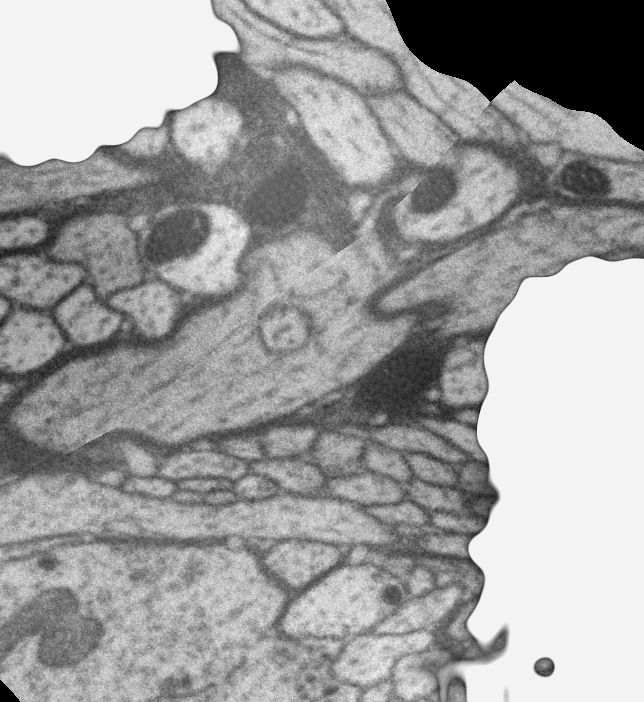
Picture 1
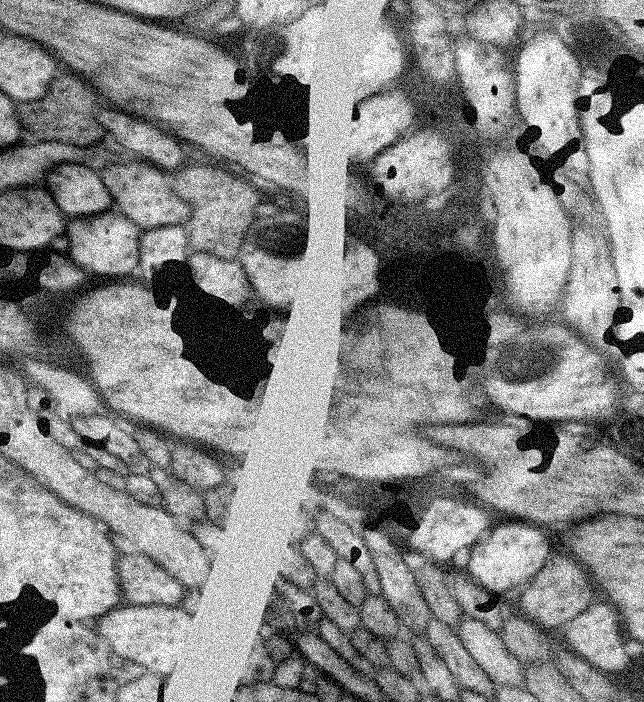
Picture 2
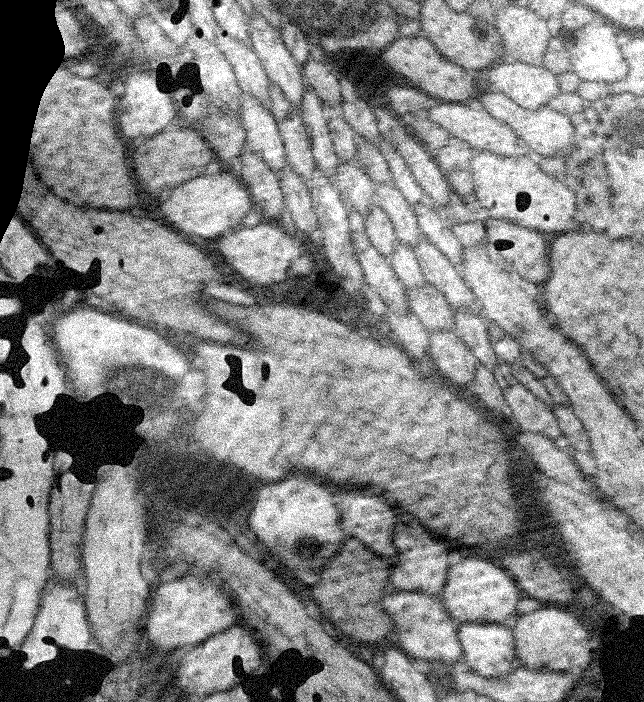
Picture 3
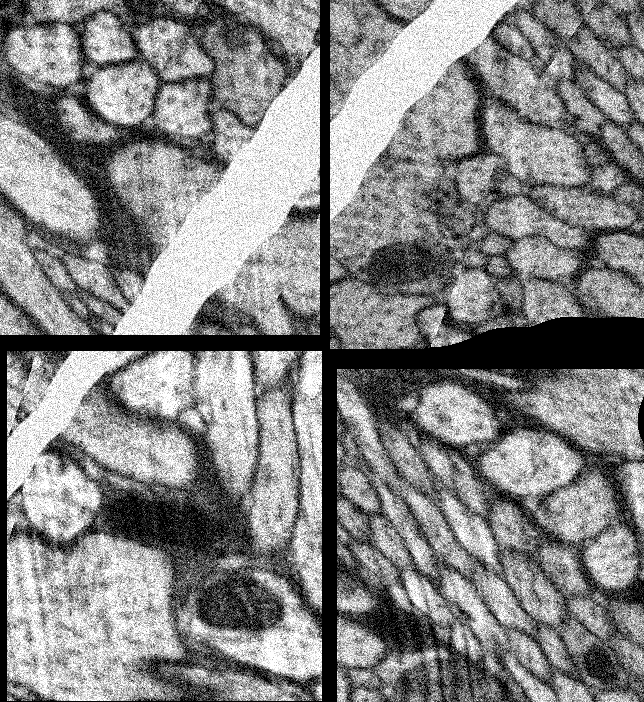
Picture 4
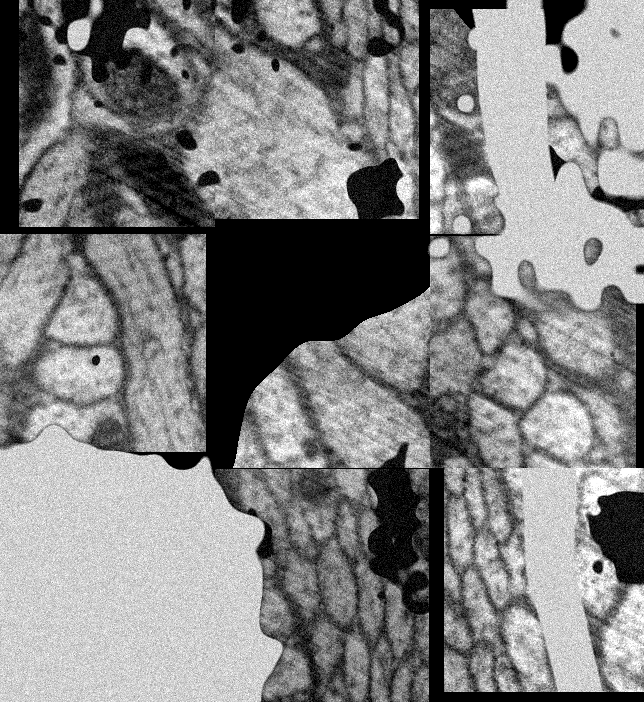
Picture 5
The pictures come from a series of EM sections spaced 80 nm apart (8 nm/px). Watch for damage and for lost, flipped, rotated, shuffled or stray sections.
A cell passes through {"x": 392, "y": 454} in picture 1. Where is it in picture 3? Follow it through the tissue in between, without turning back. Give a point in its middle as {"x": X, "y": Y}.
{"x": 404, "y": 262}

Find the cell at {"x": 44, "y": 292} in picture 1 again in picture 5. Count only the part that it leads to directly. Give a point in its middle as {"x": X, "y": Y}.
{"x": 494, "y": 430}

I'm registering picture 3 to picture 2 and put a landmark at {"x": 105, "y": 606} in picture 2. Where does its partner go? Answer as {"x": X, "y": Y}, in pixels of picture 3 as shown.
{"x": 573, "y": 239}

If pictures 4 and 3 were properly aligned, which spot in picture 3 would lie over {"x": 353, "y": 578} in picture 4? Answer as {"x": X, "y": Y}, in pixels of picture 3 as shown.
{"x": 389, "y": 120}

